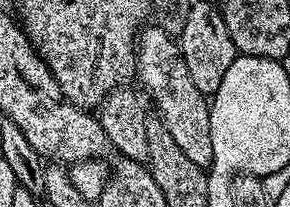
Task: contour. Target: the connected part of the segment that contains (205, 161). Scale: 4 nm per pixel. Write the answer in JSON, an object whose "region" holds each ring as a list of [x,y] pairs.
{"region":[[[149,24],[137,36],[137,73],[136,81],[141,81],[140,89],[147,95],[148,101],[157,105],[160,121],[165,123],[167,132],[179,144],[179,149],[191,160],[208,168],[213,164],[211,148],[210,99],[195,88],[191,72],[187,69],[187,60],[183,60],[178,39],[163,32],[156,24]]]}

